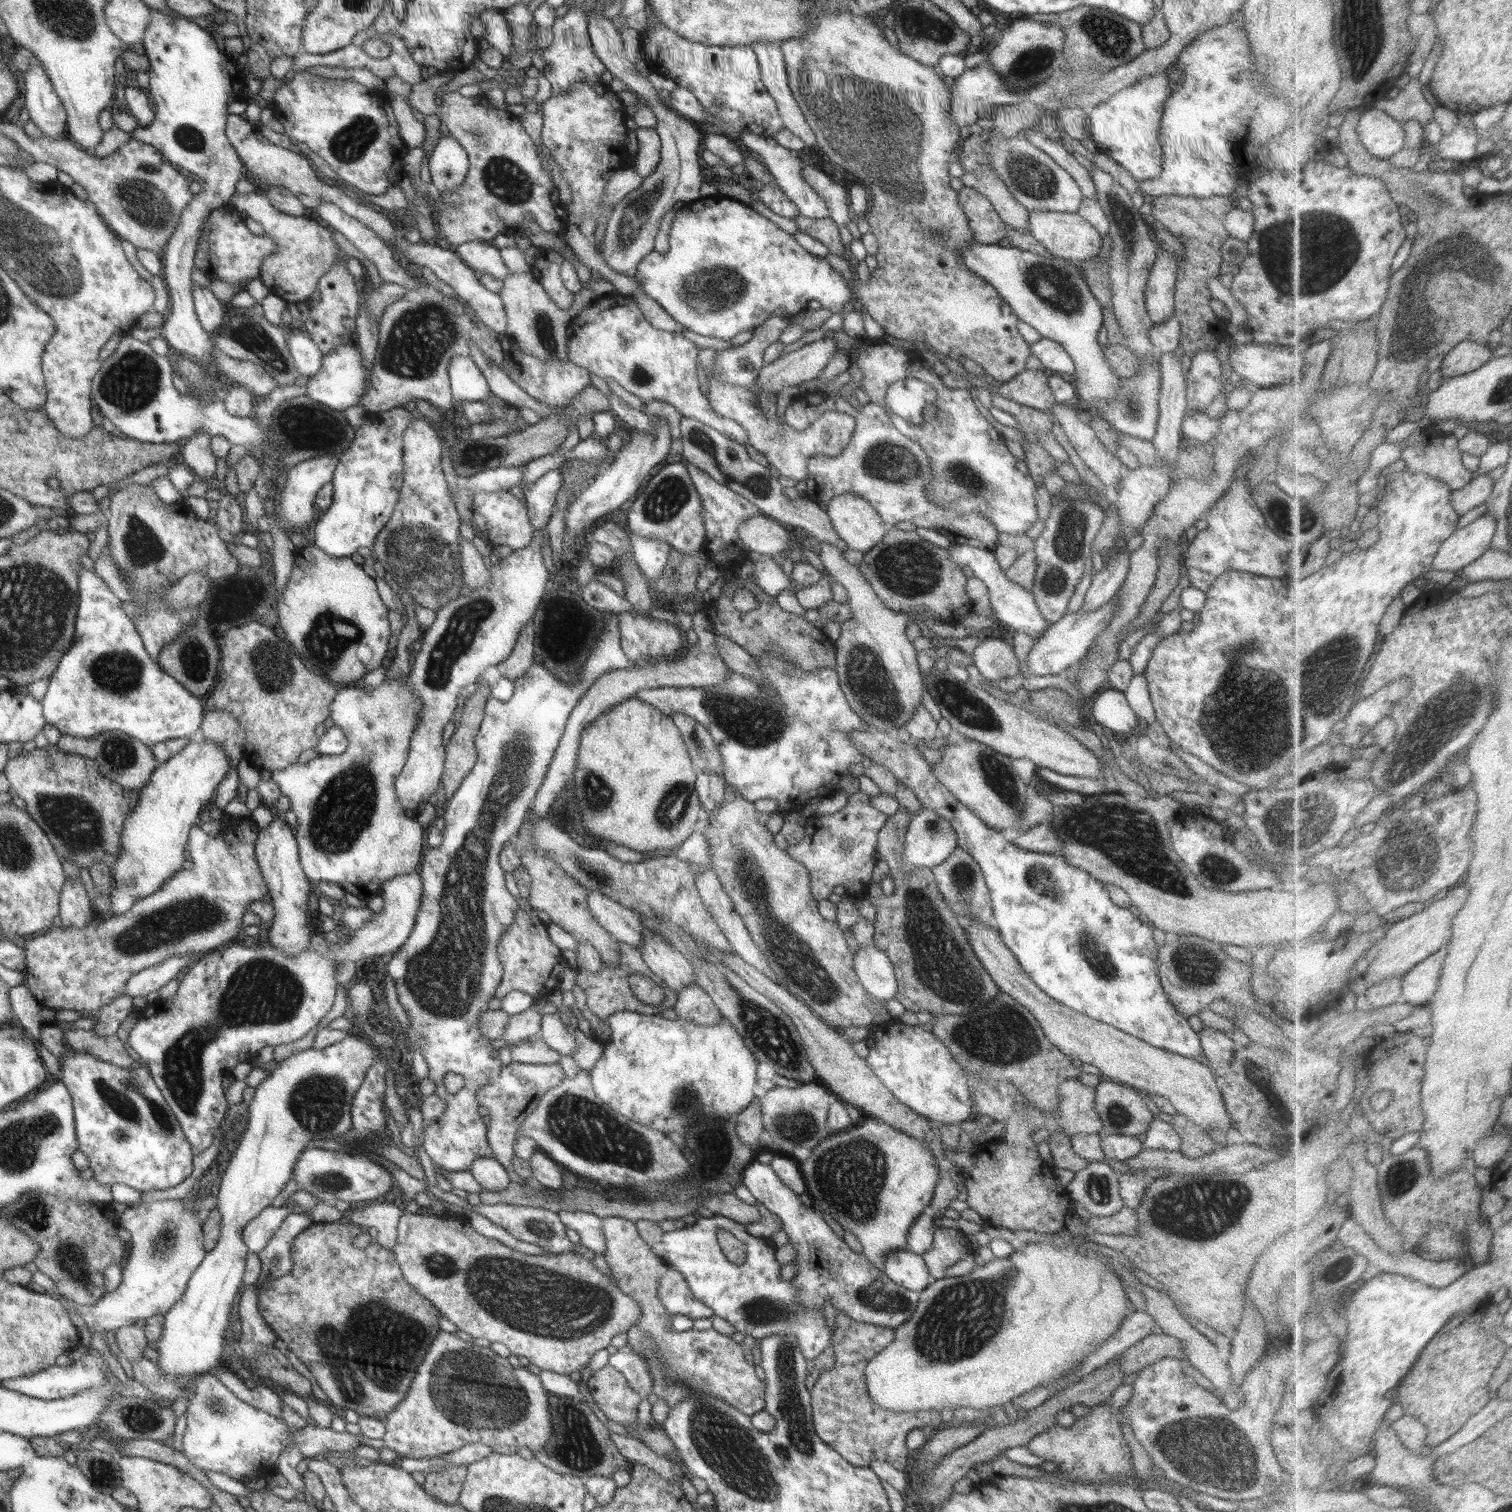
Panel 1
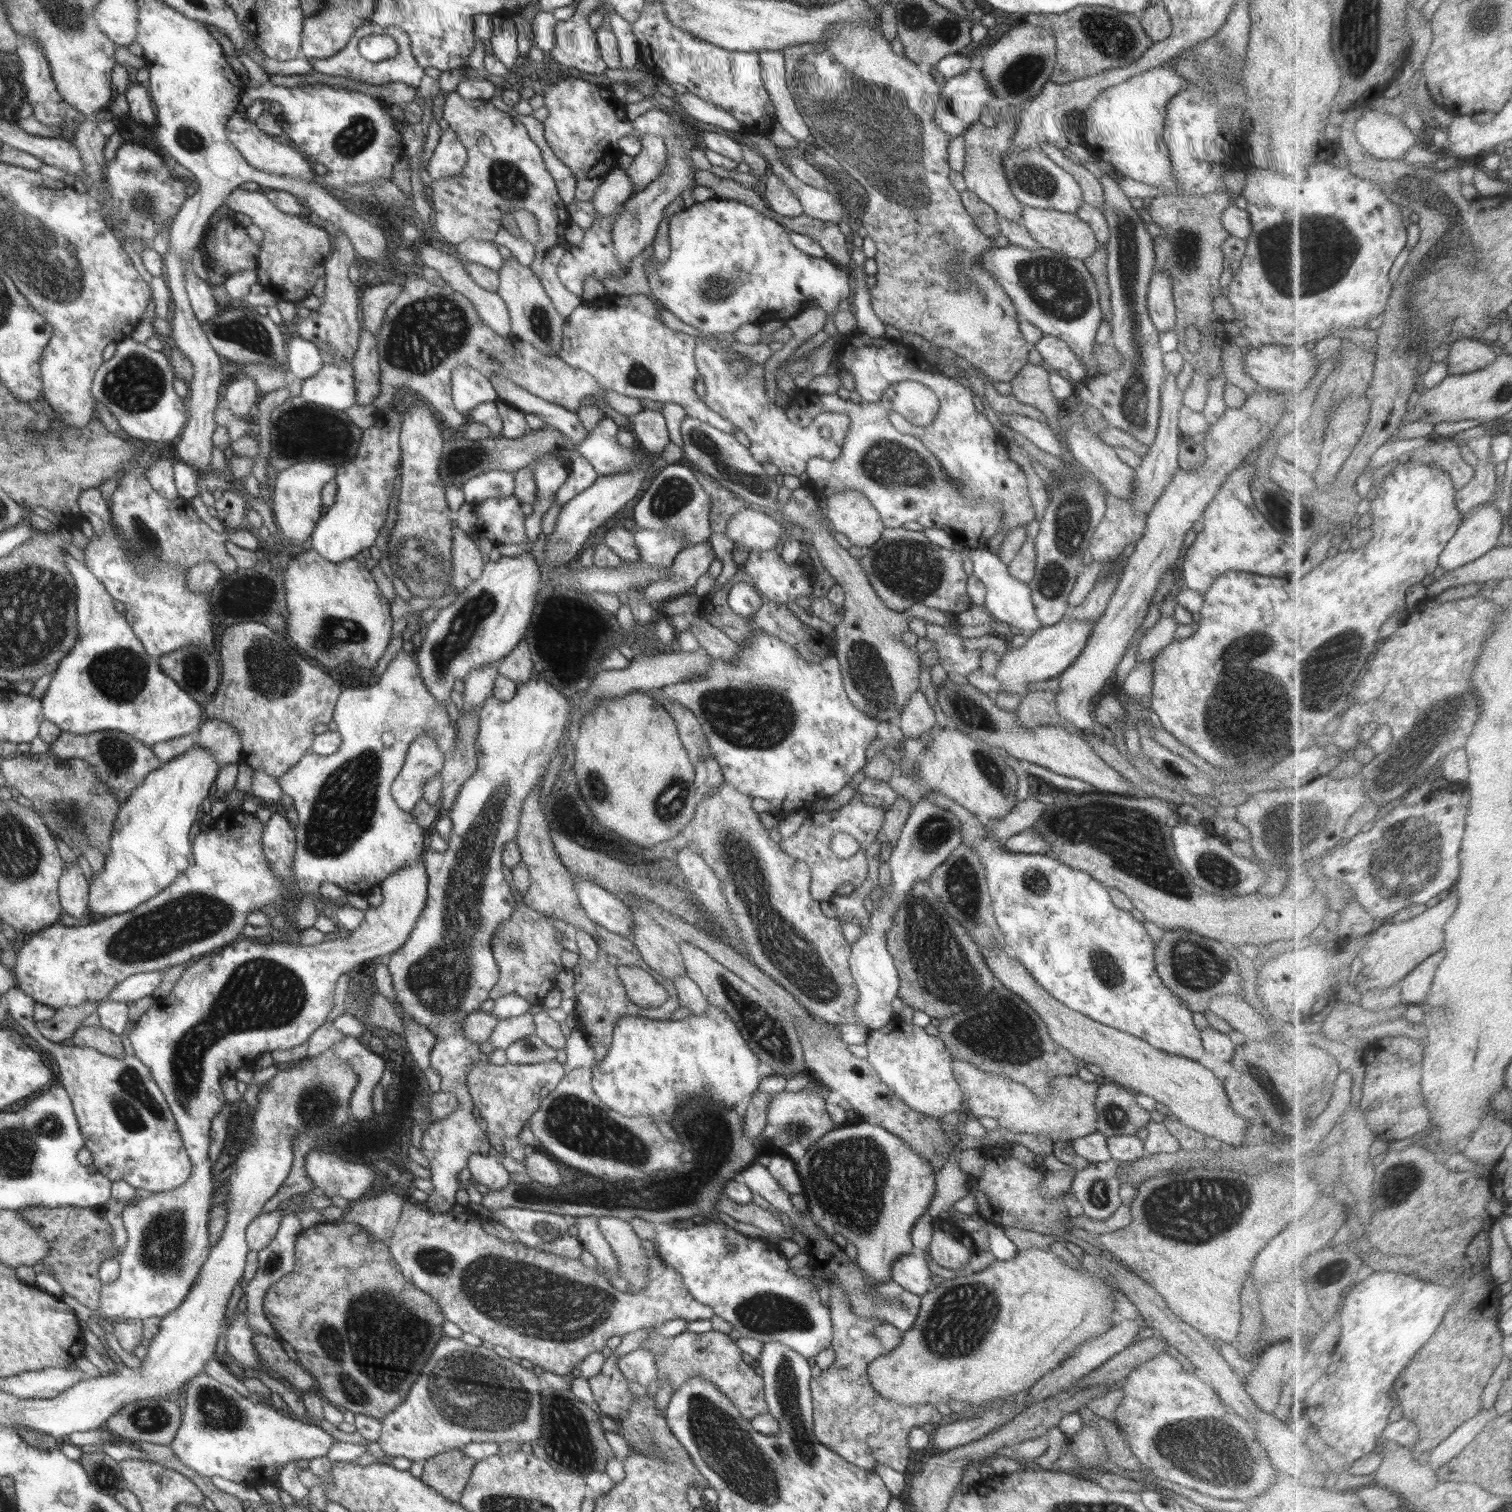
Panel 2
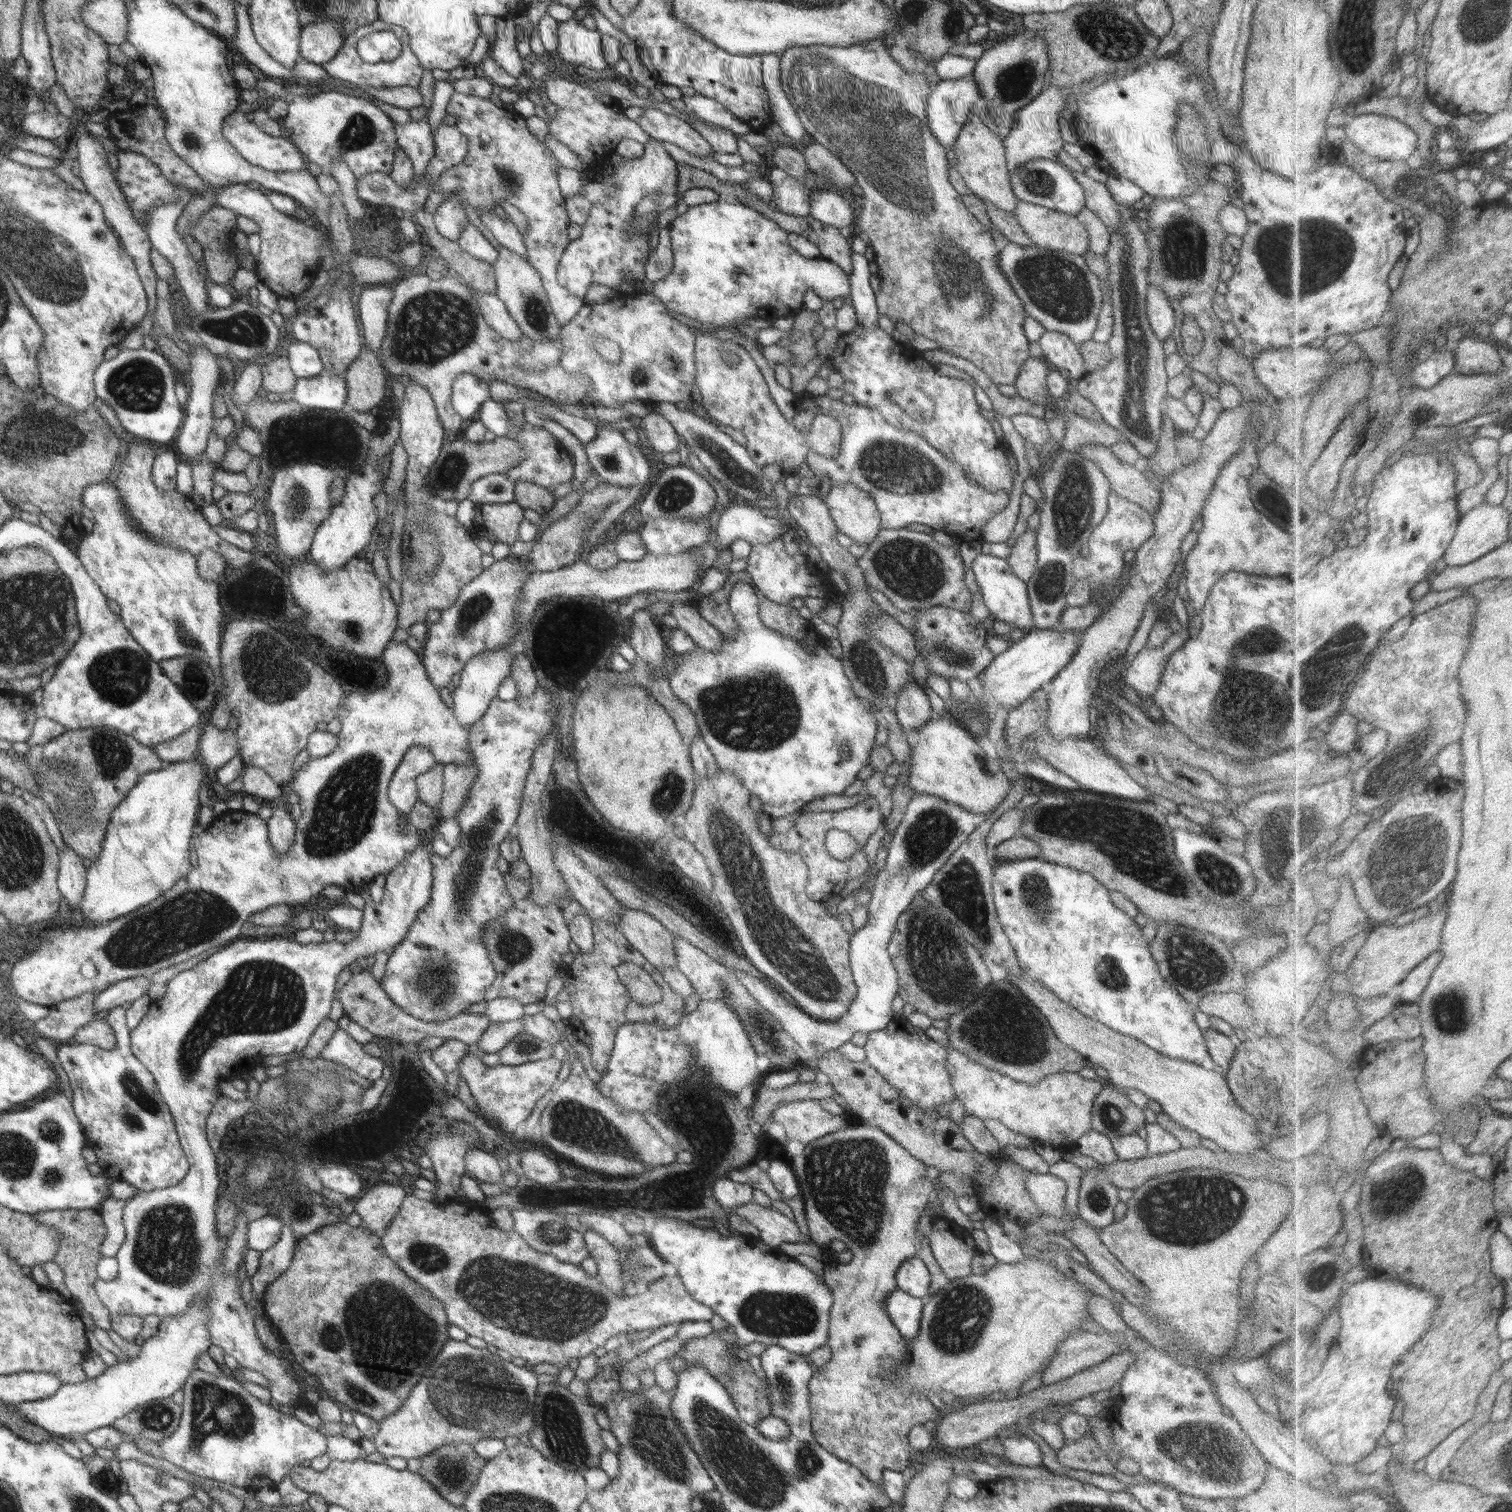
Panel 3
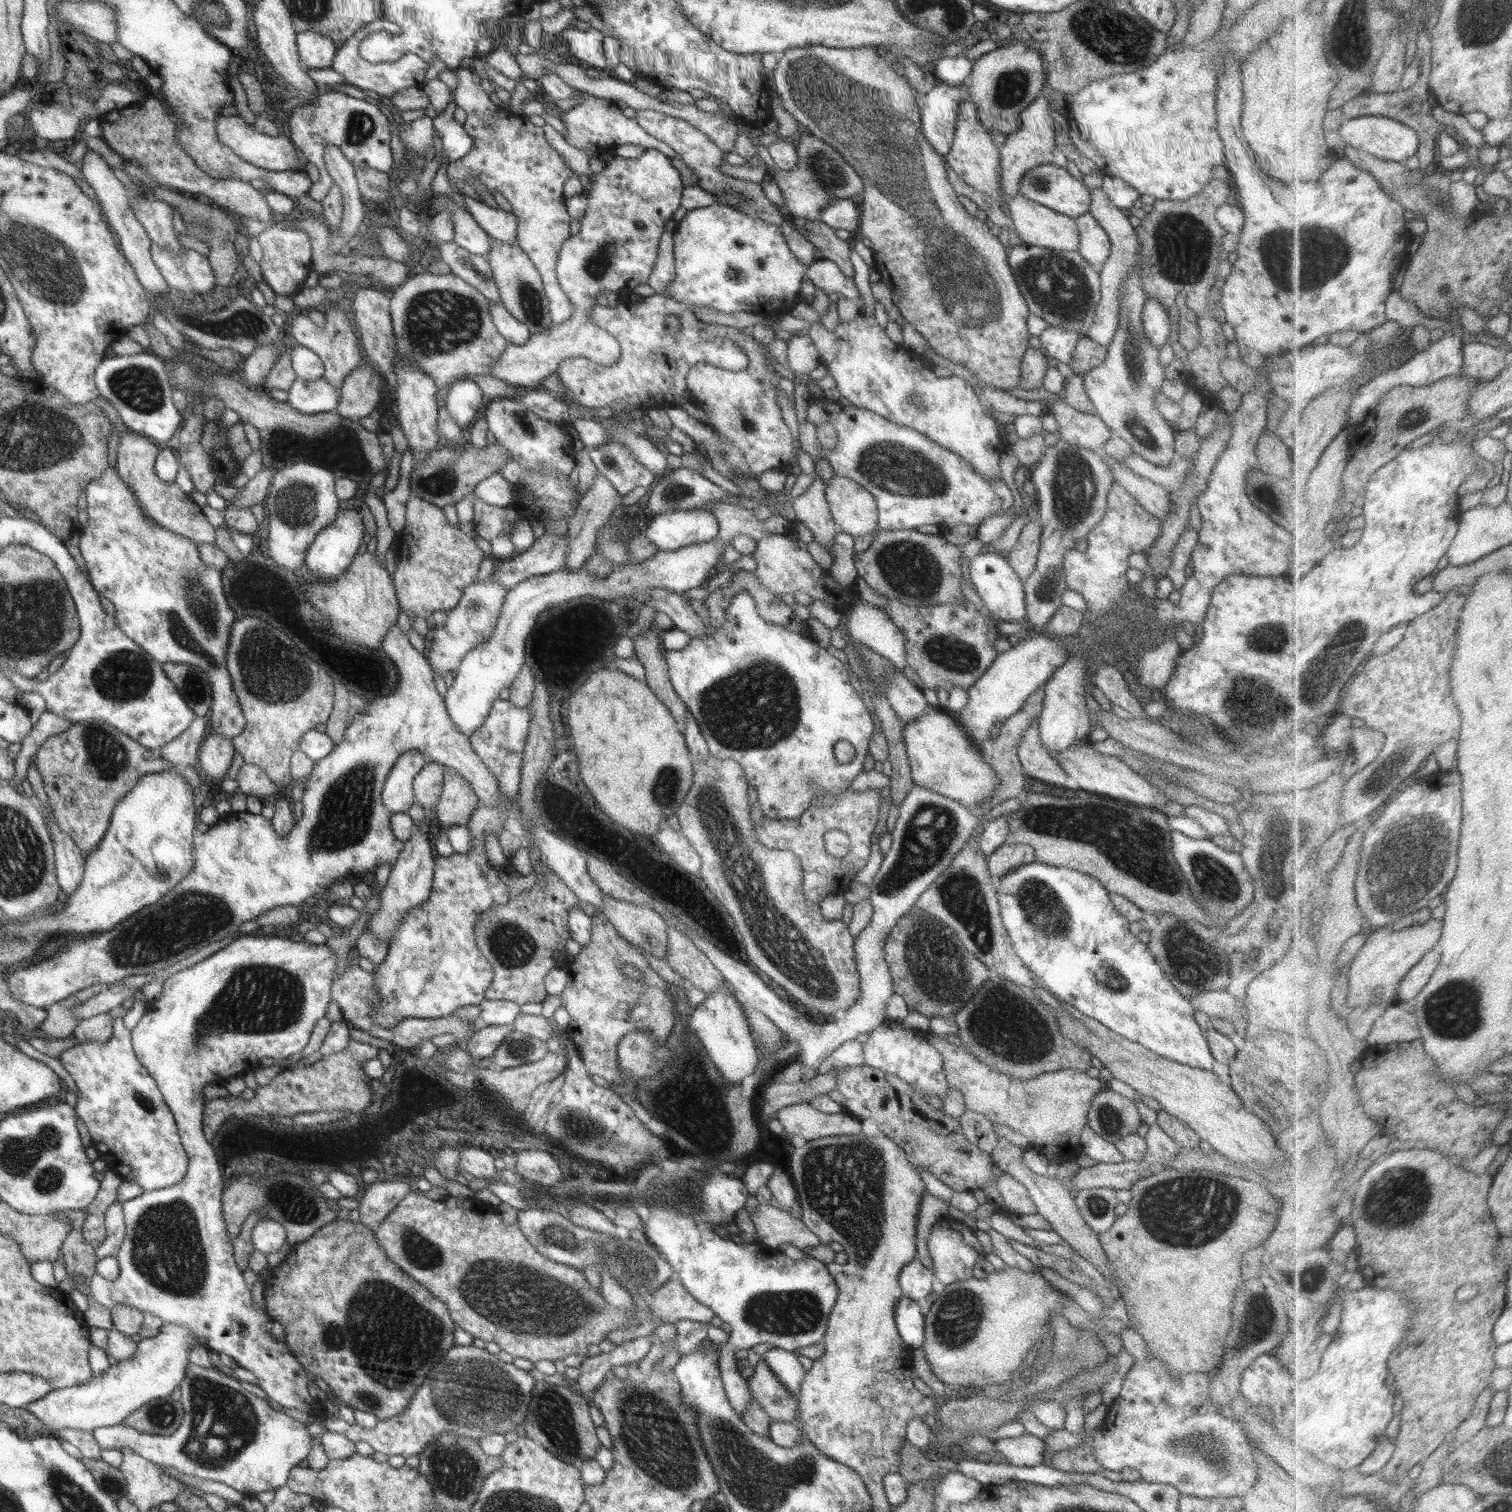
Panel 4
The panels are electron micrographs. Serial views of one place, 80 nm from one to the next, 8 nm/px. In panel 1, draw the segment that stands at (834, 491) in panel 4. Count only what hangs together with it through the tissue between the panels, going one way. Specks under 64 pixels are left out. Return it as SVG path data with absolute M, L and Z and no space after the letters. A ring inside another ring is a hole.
M844 494L827 505L826 514L848 551L868 552L888 531L888 524L864 498Z

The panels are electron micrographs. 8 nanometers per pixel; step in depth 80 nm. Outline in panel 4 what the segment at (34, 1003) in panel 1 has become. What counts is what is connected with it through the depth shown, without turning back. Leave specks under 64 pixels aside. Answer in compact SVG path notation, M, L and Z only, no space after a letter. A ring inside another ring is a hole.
M113 1017L113 1034L106 1043L76 1043L74 1048L64 1050L60 1062L72 1076L80 1096L76 1100L76 1114L86 1124L99 1158L106 1162L108 1171L119 1174L124 1180L133 1180L144 1191L156 1191L178 1185L187 1176L190 1158L184 1150L179 1127L167 1105L155 1078L132 1052L130 1030L124 1026L122 1017Z

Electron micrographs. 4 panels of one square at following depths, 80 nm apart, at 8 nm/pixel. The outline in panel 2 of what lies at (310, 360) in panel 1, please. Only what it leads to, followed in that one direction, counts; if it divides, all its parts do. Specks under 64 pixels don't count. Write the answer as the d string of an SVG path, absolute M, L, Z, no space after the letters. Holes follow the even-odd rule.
M295 334L286 346L289 370L293 379L312 378L323 367L324 362L318 347L308 339Z

